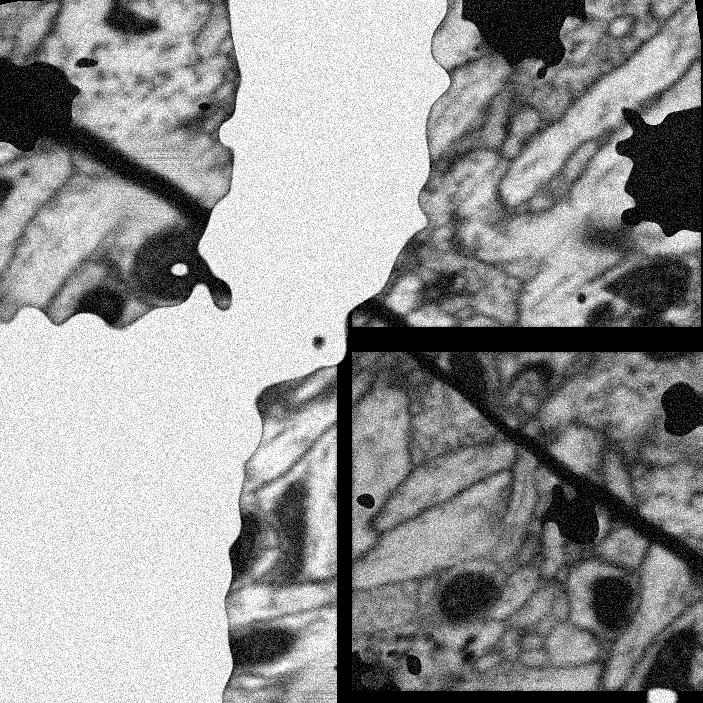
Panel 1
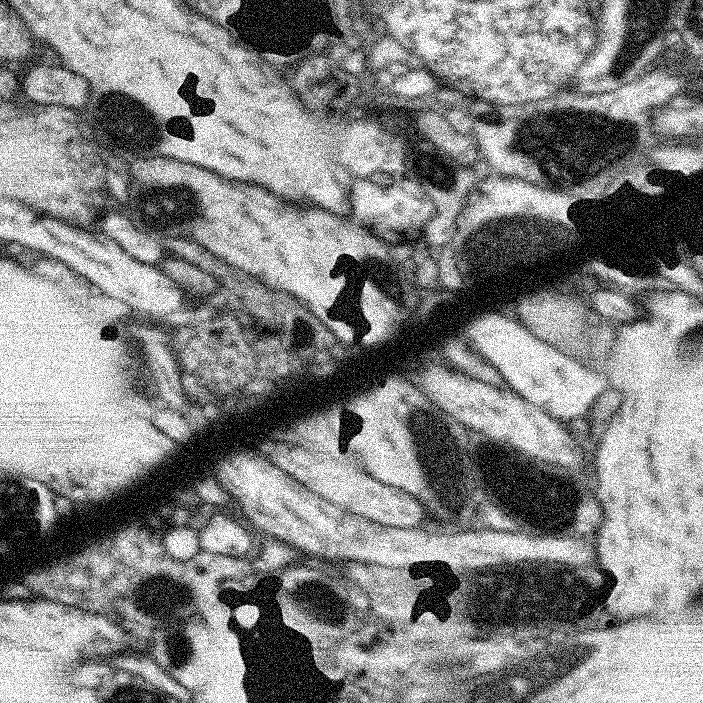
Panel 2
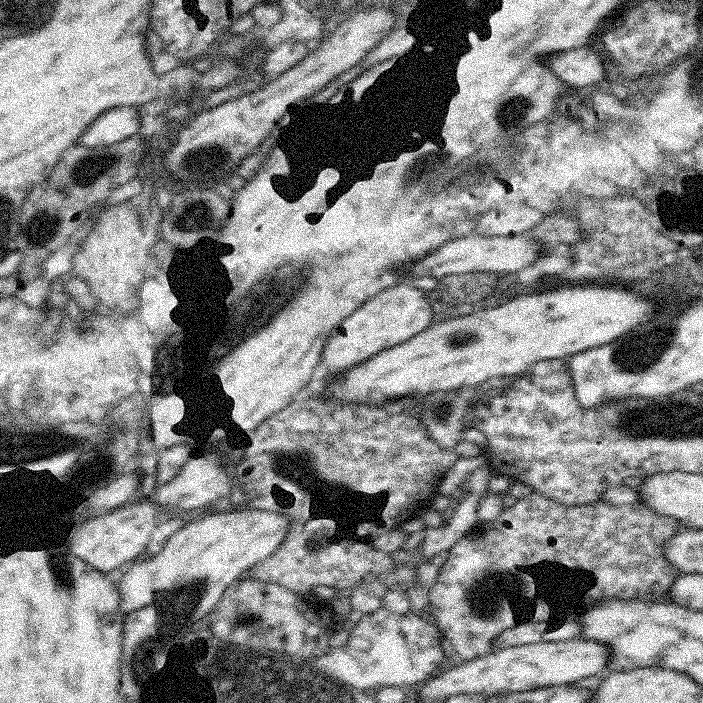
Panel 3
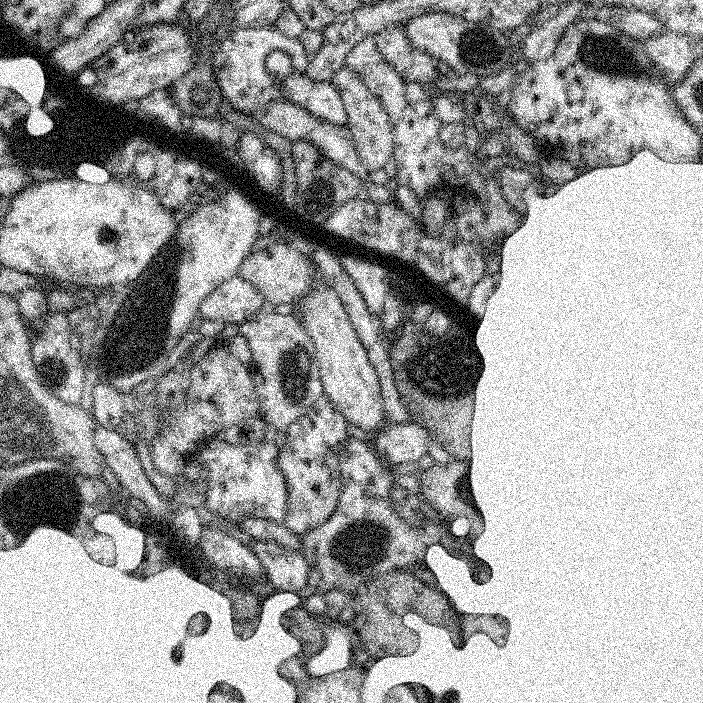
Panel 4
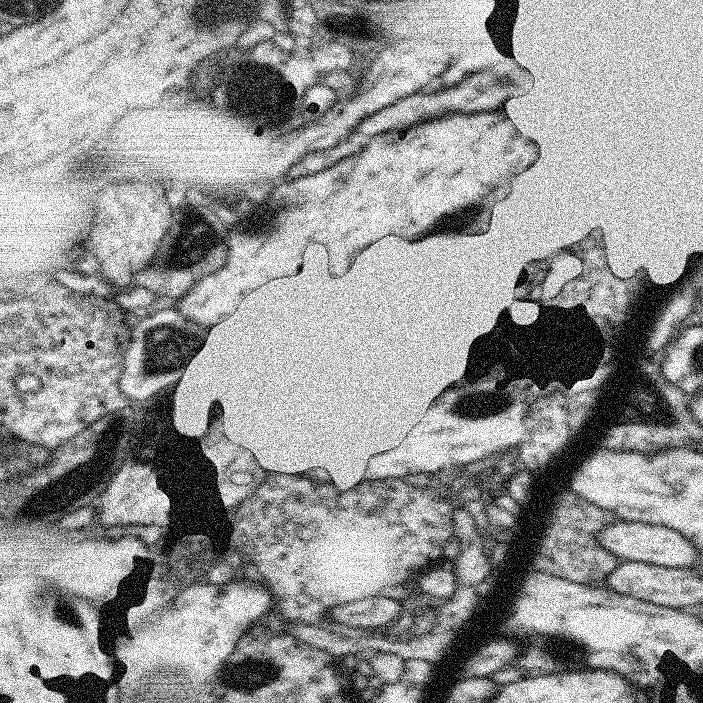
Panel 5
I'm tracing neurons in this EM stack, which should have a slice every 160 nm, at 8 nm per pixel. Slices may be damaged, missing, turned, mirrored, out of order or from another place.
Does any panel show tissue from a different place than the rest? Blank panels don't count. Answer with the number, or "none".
4

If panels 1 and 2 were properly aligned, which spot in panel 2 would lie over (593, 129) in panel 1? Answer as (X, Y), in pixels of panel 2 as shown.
(53, 248)

